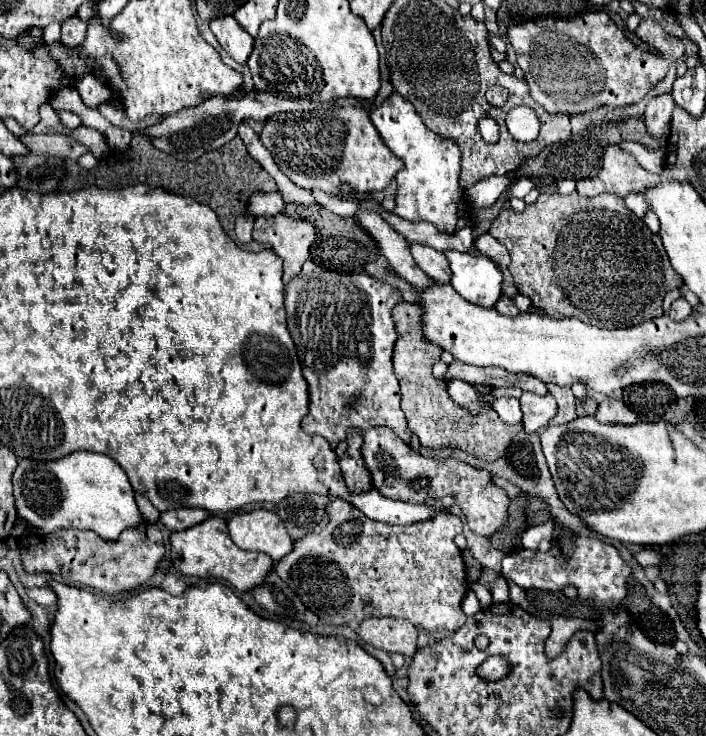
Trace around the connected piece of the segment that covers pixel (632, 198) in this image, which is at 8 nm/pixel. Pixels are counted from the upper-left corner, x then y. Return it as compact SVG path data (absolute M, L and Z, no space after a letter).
M628 194L624 198L624 202L628 204L628 208L638 216L638 218L644 218L646 212L648 212L648 204L644 200L644 194Z

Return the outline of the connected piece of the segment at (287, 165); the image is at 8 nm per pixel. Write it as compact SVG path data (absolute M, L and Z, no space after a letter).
M332 106L332 108L318 108L312 112L284 112L284 116L272 116L262 124L260 132L262 144L270 150L278 168L300 188L318 188L334 198L342 198L338 188L348 184L352 192L378 192L384 190L390 180L404 168L402 160L396 158L390 148L382 142L378 130L374 128L368 112L360 106Z

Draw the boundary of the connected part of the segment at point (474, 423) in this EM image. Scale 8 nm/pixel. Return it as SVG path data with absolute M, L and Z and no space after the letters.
M404 300L396 304L396 308L392 310L392 320L398 332L396 348L392 354L392 364L394 364L394 372L402 388L402 410L406 414L408 428L414 432L414 436L418 436L420 444L428 448L450 446L450 448L466 450L468 454L482 458L482 460L502 458L512 436L520 432L522 426L520 424L512 426L512 424L502 422L492 408L484 410L478 416L472 416L448 398L446 384L432 376L432 366L440 360L442 348L422 338L420 316L422 316L420 306L412 302L404 302Z

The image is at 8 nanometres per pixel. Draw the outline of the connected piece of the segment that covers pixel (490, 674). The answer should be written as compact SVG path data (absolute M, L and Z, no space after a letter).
M488 656L488 660L484 660L484 664L476 668L476 674L488 682L496 682L508 676L508 672L512 672L512 666L508 664L508 660L504 660L504 656Z

